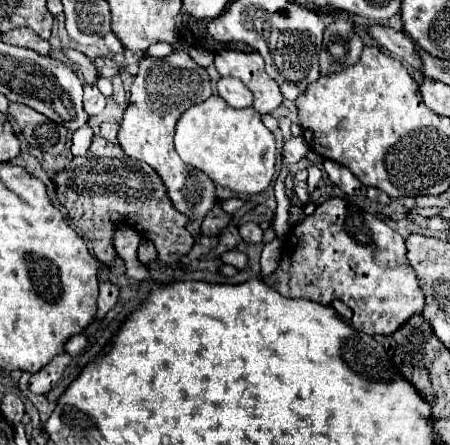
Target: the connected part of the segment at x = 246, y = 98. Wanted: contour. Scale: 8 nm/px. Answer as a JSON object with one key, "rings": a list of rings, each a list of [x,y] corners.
{"rings":[[[221,78],[217,82],[217,92],[233,108],[245,108],[253,102],[253,94],[249,94],[249,90],[237,78]]]}

